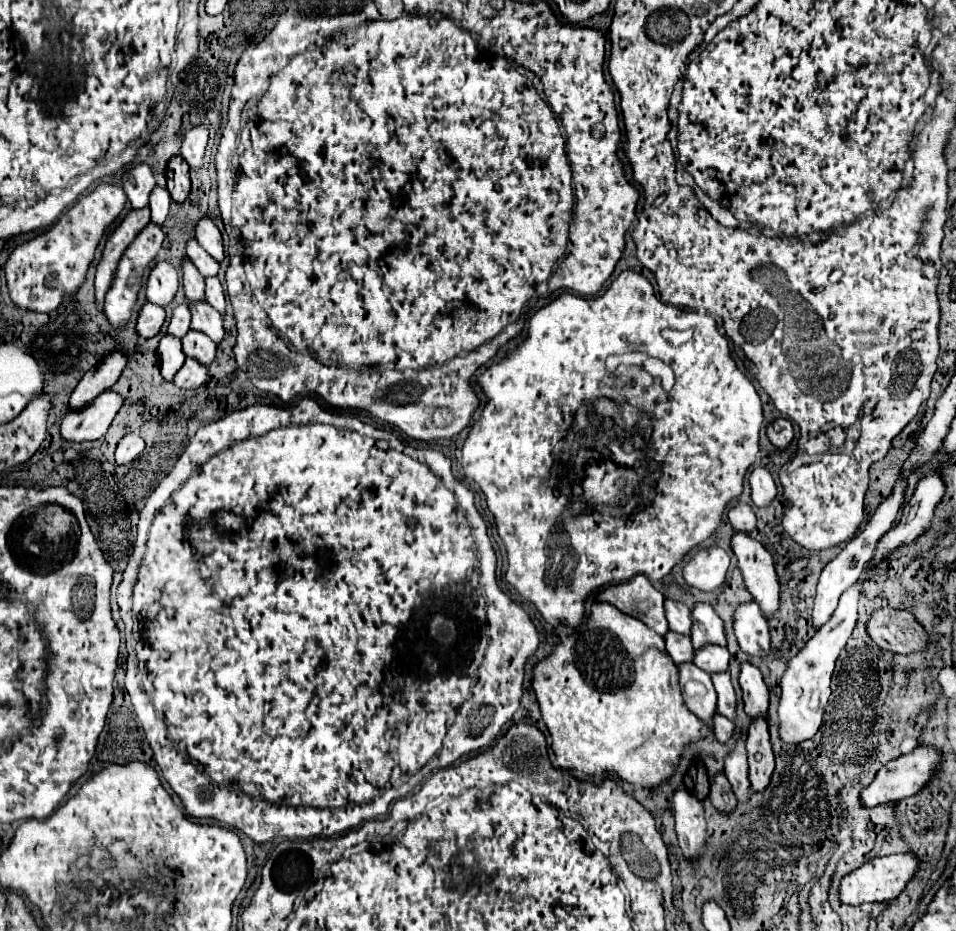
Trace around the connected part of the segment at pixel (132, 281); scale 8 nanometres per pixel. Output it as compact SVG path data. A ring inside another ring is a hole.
M150 222L144 230L140 230L138 238L134 238L132 244L126 248L126 252L122 254L122 258L118 262L118 268L116 268L116 274L114 274L114 282L112 282L112 286L108 288L108 292L104 296L104 312L110 318L112 326L120 326L132 316L132 308L134 308L138 290L142 286L142 274L144 274L146 266L152 262L152 258L156 256L156 252L160 250L162 240L164 240L162 228L154 222Z

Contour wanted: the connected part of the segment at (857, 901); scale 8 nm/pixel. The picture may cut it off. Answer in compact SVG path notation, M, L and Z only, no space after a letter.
M890 854L872 858L870 862L864 862L860 868L842 878L840 902L850 906L860 906L864 902L888 902L902 892L902 886L906 886L906 882L910 882L910 878L914 876L914 870L918 870L918 860L912 854Z

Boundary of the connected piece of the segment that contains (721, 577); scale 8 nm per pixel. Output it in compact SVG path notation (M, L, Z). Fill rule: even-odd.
M708 546L690 558L690 562L682 568L682 574L688 586L702 592L714 592L724 584L728 564L730 558L720 546Z

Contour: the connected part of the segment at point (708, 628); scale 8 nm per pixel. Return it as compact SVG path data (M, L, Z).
M696 602L692 608L692 632L690 632L694 648L704 646L706 642L718 642L720 646L726 646L724 636L724 624L718 618L718 614L712 610L706 602Z

